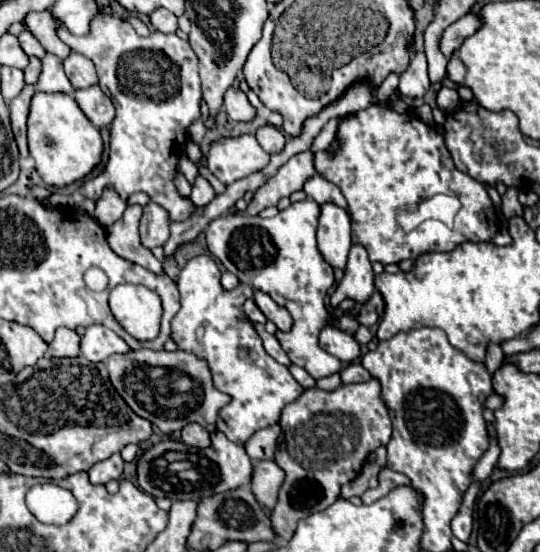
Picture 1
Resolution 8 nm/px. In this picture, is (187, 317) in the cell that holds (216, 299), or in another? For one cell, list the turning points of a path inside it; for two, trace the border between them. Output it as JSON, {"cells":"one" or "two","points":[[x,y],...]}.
{"cells":"one","points":[[200,305]]}

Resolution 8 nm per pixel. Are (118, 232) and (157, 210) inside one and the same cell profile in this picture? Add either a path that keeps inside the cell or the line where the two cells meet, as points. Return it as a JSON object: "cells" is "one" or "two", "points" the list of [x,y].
{"cells":"two","points":[[142,207],[142,217],[140,220],[139,233],[143,245],[145,245],[145,247],[148,247],[151,250]]}

